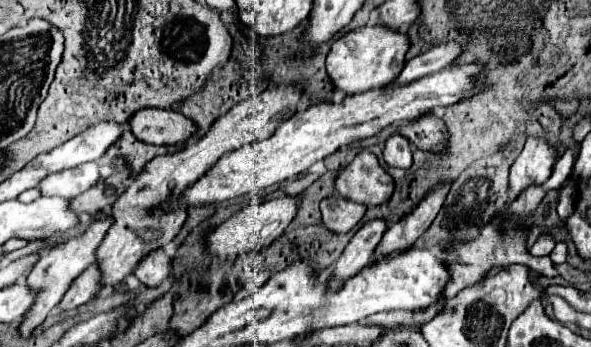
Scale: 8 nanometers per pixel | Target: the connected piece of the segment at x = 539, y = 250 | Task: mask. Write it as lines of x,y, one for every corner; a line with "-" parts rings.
550,232
540,234
540,238
536,240
536,244
530,248
532,256
548,256
554,248
554,236

